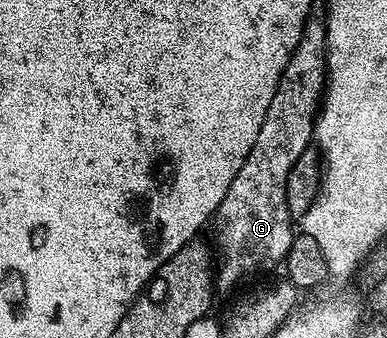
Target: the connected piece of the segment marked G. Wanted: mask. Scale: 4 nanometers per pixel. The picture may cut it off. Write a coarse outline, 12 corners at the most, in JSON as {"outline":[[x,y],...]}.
{"outline":[[308,19],[214,221],[216,289],[282,265],[327,30]]}

